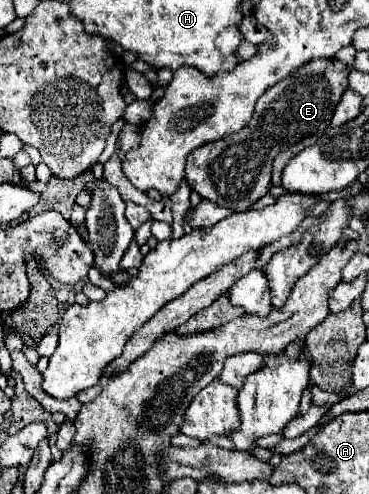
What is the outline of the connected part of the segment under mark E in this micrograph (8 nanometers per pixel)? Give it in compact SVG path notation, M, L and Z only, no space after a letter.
M312 59L286 79L272 85L258 101L250 123L238 133L194 149L186 161L186 183L202 199L232 211L248 211L270 191L274 157L298 143L308 133L322 135L332 119L334 107L348 89L350 67L338 59Z

